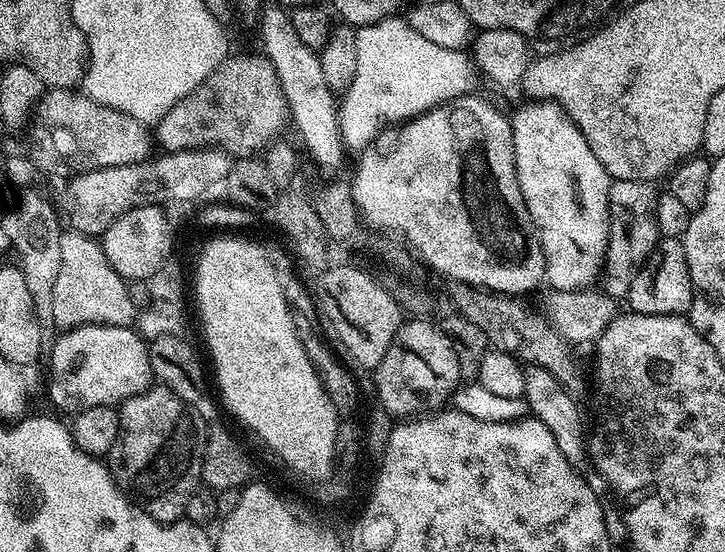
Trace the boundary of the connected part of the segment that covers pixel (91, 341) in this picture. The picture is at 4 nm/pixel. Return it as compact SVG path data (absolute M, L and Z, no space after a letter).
M87 324L61 331L55 340L52 361L48 364L48 396L56 408L65 408L69 414L75 414L90 406L119 406L131 396L142 394L147 388L153 387L148 345L144 337L131 327Z

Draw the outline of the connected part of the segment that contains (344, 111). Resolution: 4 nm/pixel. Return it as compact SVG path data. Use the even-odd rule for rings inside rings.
M404 18L379 20L377 24L366 24L356 28L358 38L358 70L354 73L354 82L339 101L339 119L341 138L349 153L359 154L373 145L381 131L391 125L409 121L421 112L428 112L448 100L456 100L465 95L472 84L473 67L463 51L446 50L434 46L434 42L422 38Z

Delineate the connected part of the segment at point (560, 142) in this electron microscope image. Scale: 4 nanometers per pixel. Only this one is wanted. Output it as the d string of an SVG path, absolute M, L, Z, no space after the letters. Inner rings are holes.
M539 98L533 99L531 102L533 104L524 104L517 110L516 113L511 113L510 123L512 125L512 151L516 153L516 177L520 183L522 198L526 202L526 206L528 207L528 216L532 219L532 225L536 228L536 234L540 237L540 245L544 251L544 275L547 283L552 283L551 287L557 292L561 292L562 290L574 290L575 288L587 288L593 283L592 279L594 279L595 276L597 279L597 277L601 275L604 267L604 255L606 254L606 246L608 245L608 185L610 183L610 177L608 175L608 171L598 162L598 158L594 158L594 154L590 150L590 146L586 142L586 138L580 132L580 128L567 116L567 114L565 114L563 108L561 108L559 104L553 103L551 100L542 100Z

